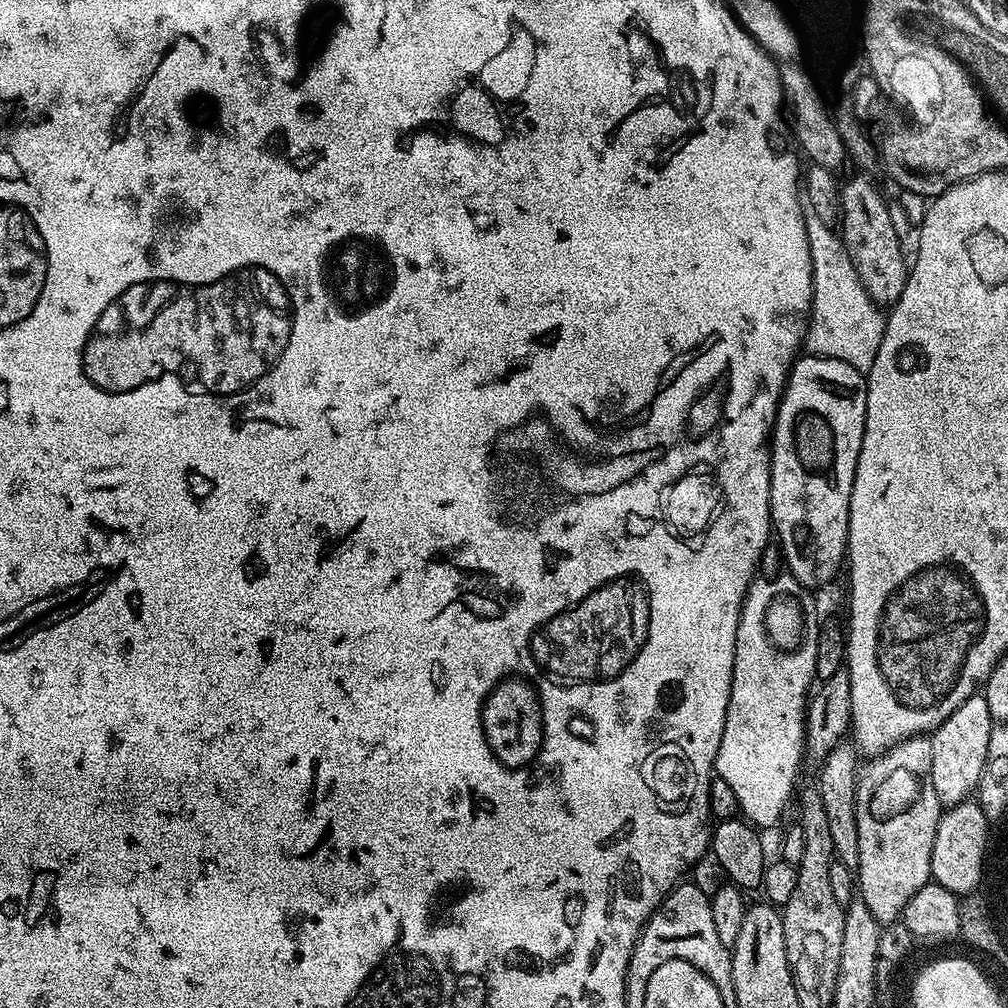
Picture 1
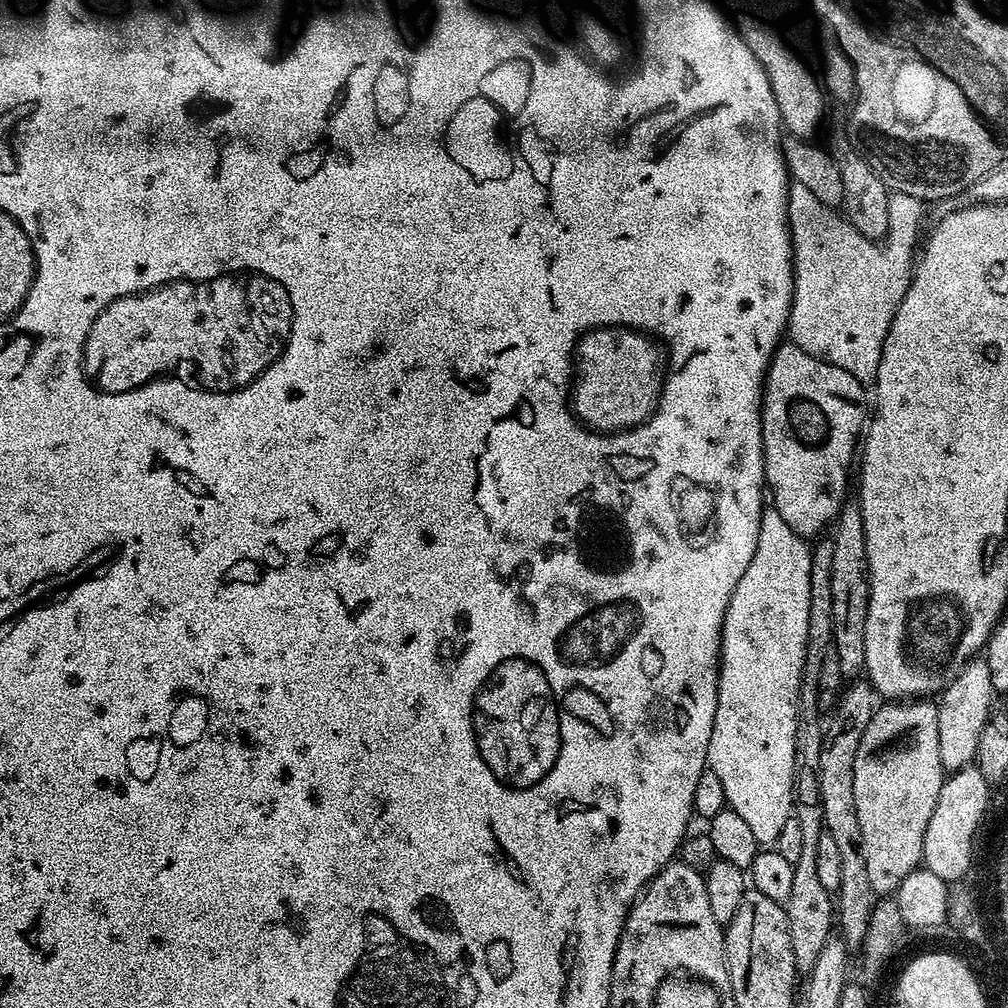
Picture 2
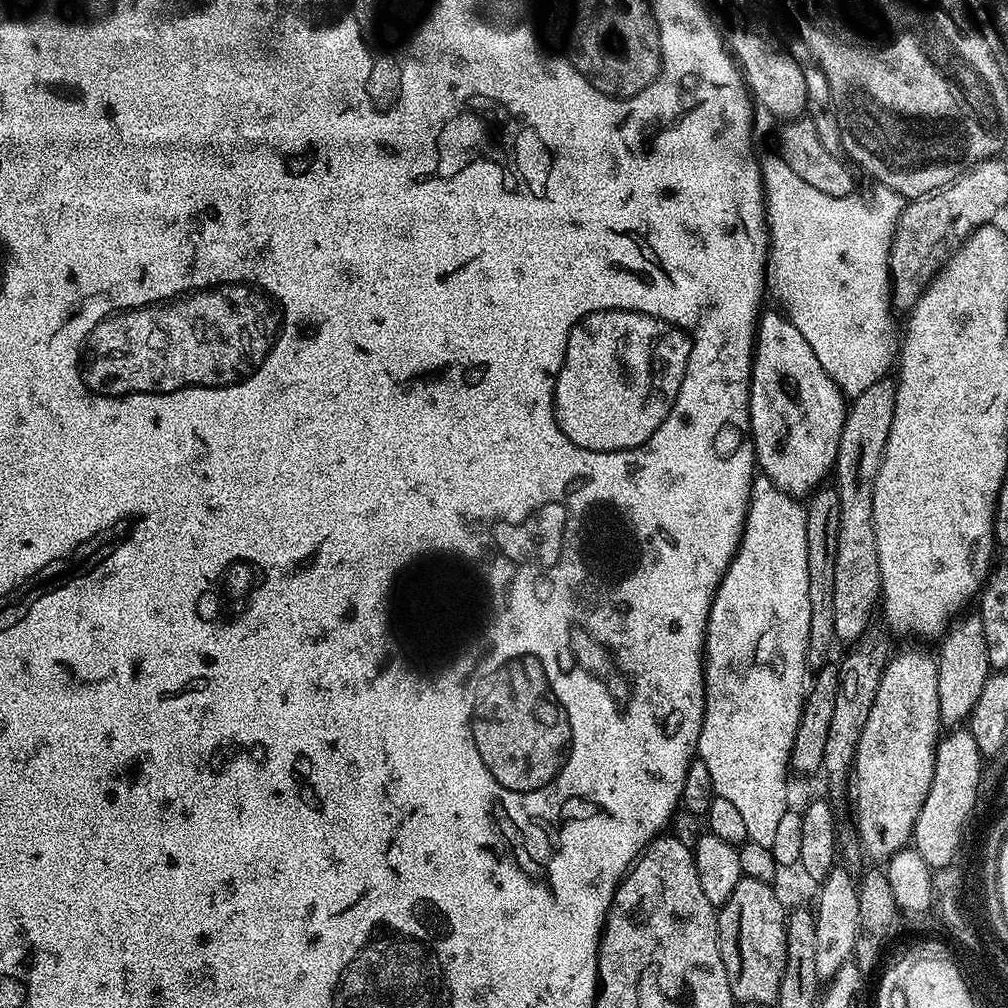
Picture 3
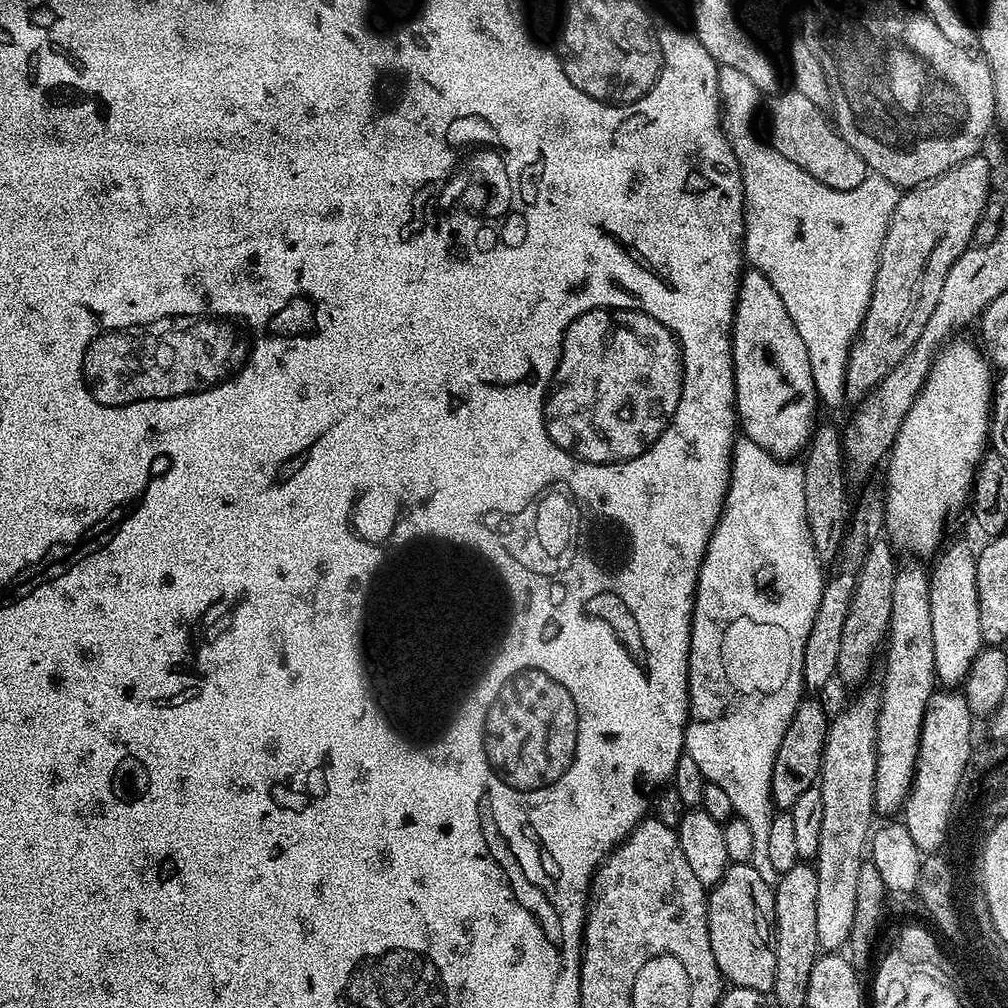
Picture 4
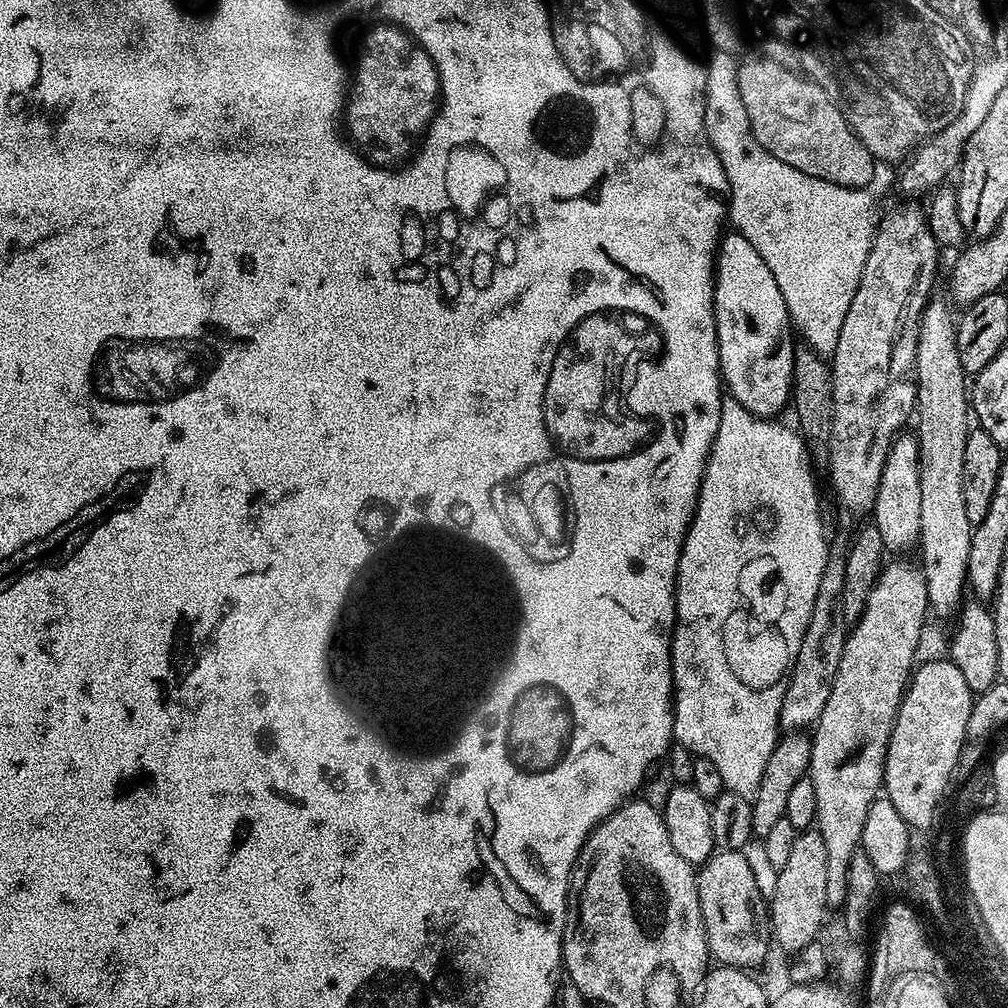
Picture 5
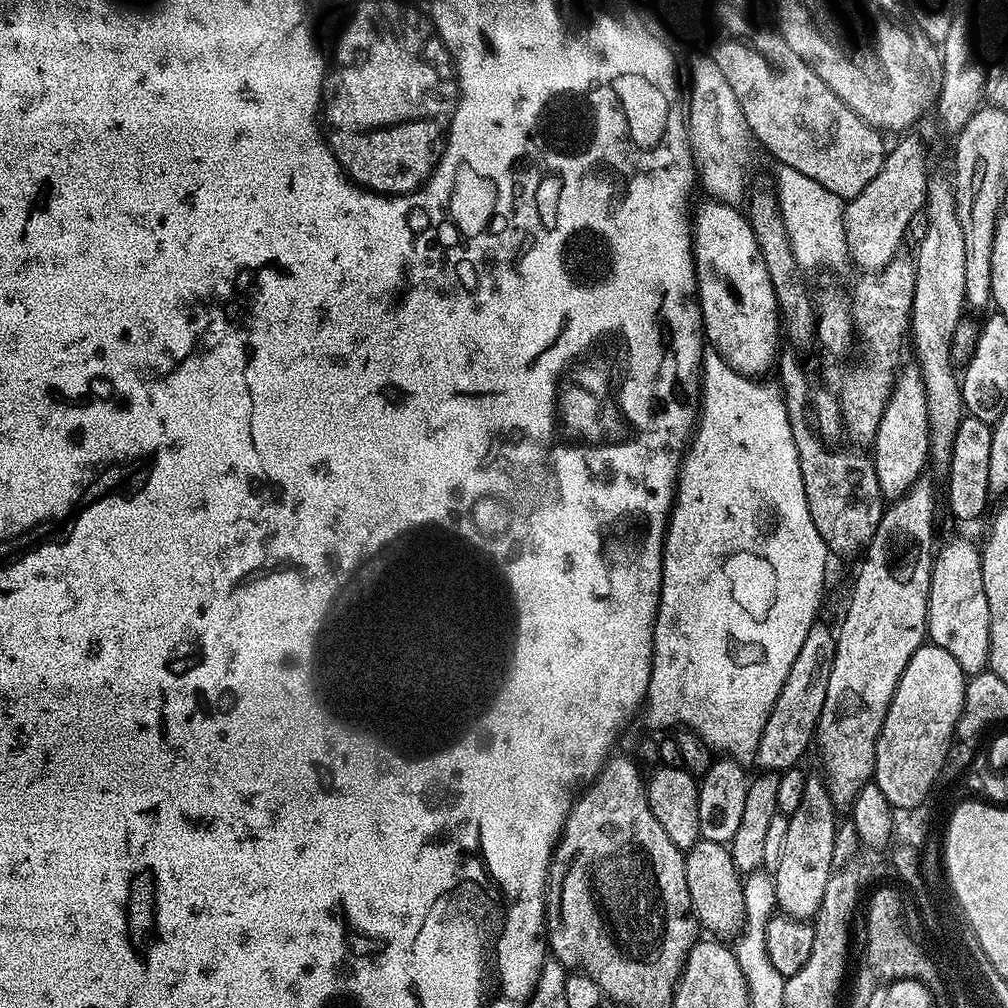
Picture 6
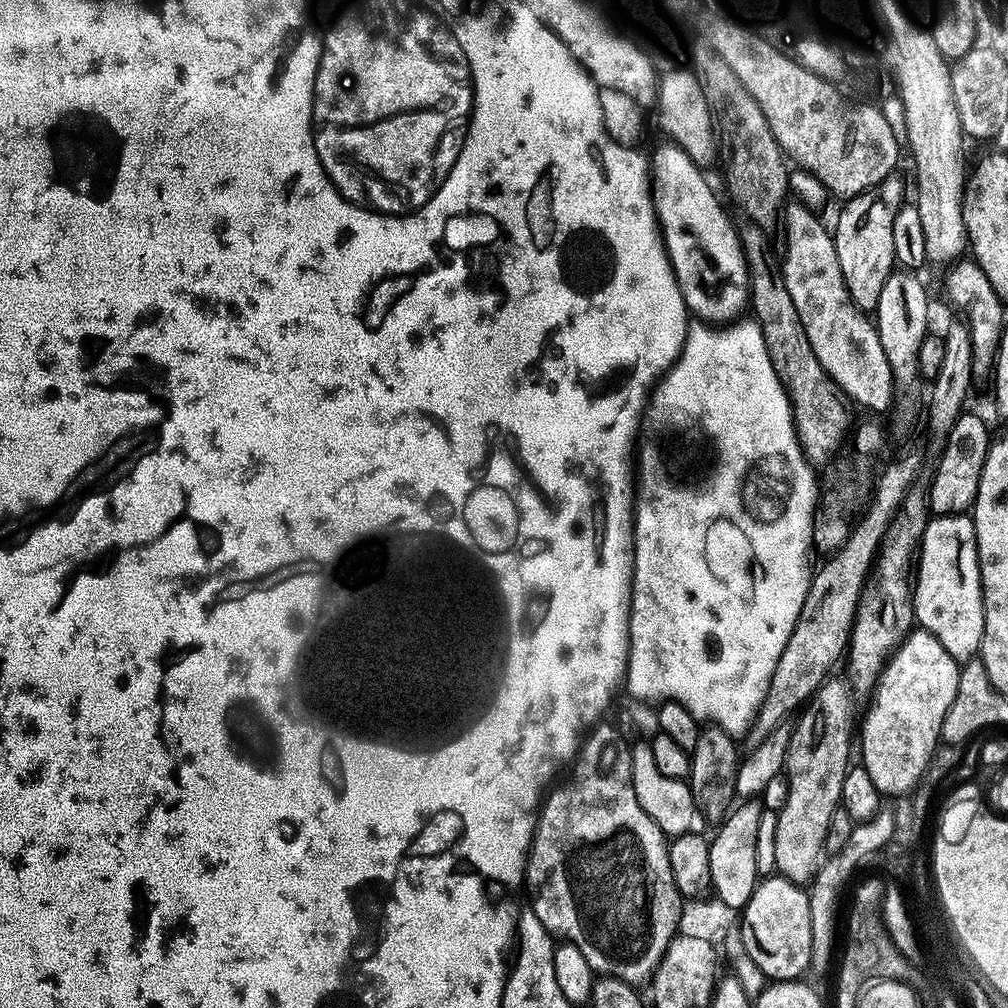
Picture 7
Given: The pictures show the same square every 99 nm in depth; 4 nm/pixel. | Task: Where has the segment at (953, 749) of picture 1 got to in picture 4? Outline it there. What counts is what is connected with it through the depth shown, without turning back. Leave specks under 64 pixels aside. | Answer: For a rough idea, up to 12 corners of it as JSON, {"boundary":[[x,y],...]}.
{"boundary":[[964,540],[928,577],[934,666],[960,686],[984,644],[976,552]]}

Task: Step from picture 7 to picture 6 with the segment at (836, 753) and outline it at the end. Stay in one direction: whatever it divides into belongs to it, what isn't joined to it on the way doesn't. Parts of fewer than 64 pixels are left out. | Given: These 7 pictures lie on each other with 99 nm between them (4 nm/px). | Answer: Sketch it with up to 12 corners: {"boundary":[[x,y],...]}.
{"boundary":[[807,777],[772,874],[776,905],[815,917],[834,871],[838,808]]}

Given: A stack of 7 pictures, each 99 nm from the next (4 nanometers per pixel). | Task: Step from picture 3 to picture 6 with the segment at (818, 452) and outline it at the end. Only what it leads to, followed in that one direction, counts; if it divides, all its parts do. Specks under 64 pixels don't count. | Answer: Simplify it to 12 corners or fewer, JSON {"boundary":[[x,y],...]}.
{"boundary":[[747,215],[692,226],[704,338],[744,376],[773,371],[780,307]]}

